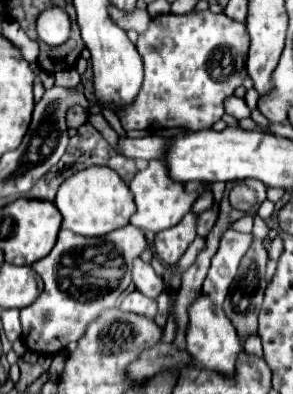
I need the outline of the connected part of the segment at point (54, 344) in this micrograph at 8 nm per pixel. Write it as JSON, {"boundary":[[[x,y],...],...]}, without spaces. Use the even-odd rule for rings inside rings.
{"boundary":[[[126,225],[102,237],[82,237],[62,229],[54,249],[32,265],[32,269],[44,281],[44,291],[32,305],[20,309],[26,347],[30,351],[66,349],[68,341],[64,335],[82,335],[90,321],[94,321],[106,307],[116,305],[118,297],[124,289],[128,289],[132,279],[138,291],[156,299],[166,287],[152,265],[138,257],[144,249],[146,239],[134,225]]]}

